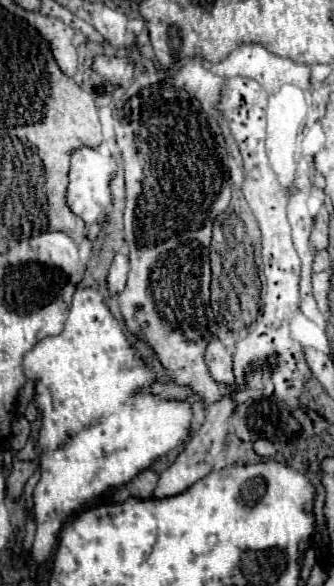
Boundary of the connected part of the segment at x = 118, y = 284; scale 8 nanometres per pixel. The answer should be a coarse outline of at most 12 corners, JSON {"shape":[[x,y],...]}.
{"shape":[[116,252],[108,274],[112,296],[124,288],[128,256]]}

